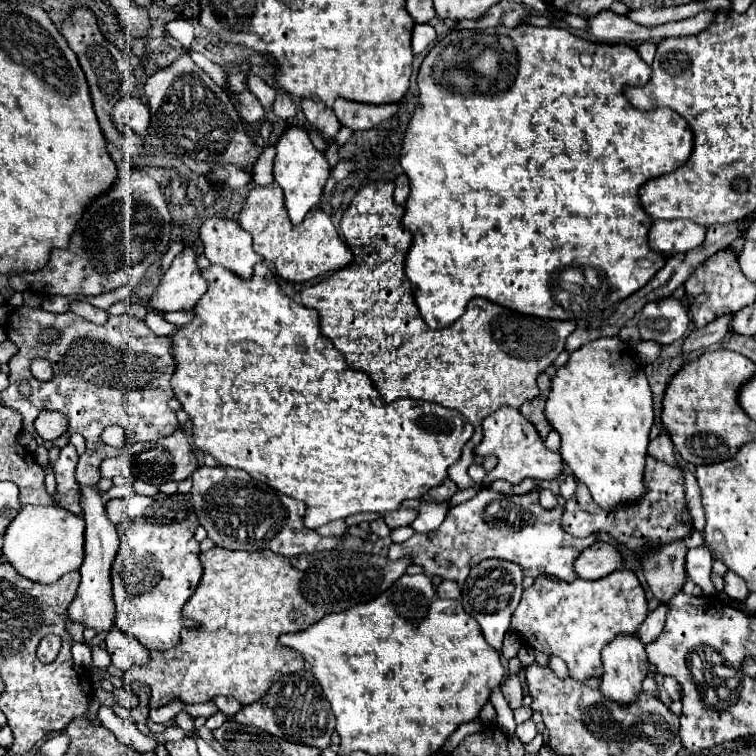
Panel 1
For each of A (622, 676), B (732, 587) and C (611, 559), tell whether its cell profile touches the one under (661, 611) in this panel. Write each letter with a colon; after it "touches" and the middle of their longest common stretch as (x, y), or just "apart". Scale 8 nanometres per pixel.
A: touches (641, 638)
B: apart
C: apart

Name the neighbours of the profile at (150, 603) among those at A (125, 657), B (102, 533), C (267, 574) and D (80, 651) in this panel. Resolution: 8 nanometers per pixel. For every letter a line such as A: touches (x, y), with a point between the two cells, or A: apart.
A: touches (133, 636)
B: touches (112, 587)
C: touches (181, 611)
D: apart

